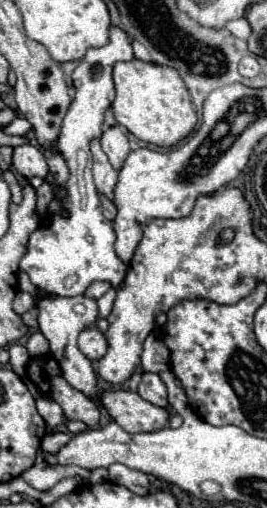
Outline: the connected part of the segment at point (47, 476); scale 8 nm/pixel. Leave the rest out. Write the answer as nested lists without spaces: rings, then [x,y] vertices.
[[[42,449],[38,451],[38,457],[34,461],[36,465],[32,465],[28,471],[22,473],[22,479],[32,485],[34,489],[38,491],[48,491],[52,489],[58,481],[66,479],[66,477],[80,477],[84,485],[90,485],[88,477],[90,477],[90,471],[84,469],[84,467],[78,467],[78,465],[56,465],[56,467],[50,467],[42,461]]]

